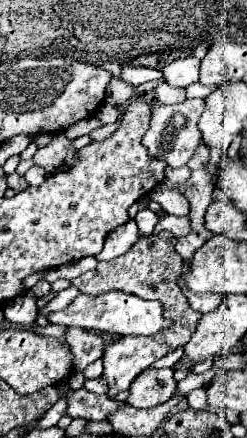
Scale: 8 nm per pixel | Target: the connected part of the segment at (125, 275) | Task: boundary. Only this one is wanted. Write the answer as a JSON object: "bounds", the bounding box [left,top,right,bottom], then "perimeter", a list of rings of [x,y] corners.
{"bounds":[71,232,201,398],"perimeter":[[[159,232],[149,238],[139,238],[129,252],[123,256],[111,260],[111,262],[99,262],[95,270],[89,270],[77,278],[71,280],[81,293],[98,296],[113,290],[121,290],[135,296],[147,296],[147,300],[159,300],[163,304],[163,316],[169,318],[173,324],[169,328],[163,328],[155,336],[115,336],[107,346],[103,354],[105,372],[103,378],[109,382],[107,396],[113,398],[121,390],[129,390],[131,382],[147,370],[155,360],[163,358],[165,354],[177,350],[179,346],[185,346],[189,338],[193,336],[197,322],[201,318],[201,312],[193,310],[183,296],[183,292],[177,286],[177,276],[183,268],[183,258],[175,252],[177,238],[171,232]]]}

